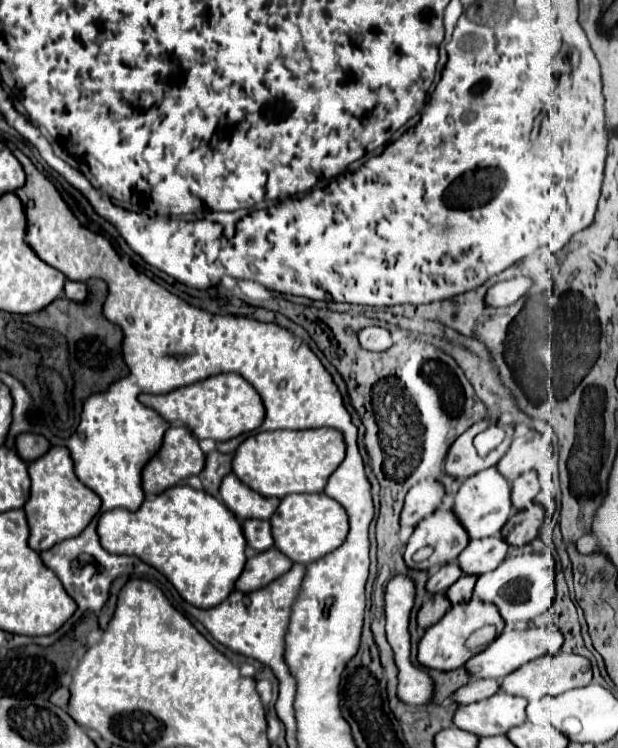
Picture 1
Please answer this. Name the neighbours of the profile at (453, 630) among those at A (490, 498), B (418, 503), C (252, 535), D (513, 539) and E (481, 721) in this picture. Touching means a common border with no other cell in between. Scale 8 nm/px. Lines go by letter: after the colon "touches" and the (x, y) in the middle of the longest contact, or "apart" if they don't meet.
A: apart
B: apart
C: apart
D: apart
E: apart

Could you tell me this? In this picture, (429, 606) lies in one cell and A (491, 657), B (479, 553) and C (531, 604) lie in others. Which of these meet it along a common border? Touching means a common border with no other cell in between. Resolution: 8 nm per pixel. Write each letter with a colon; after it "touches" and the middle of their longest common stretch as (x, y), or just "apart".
A: apart
B: apart
C: apart

